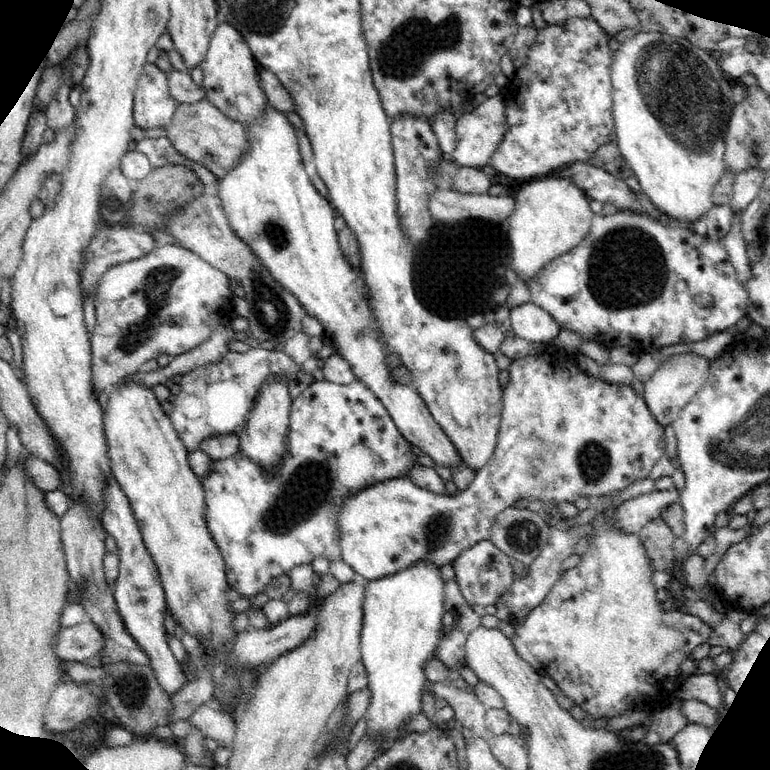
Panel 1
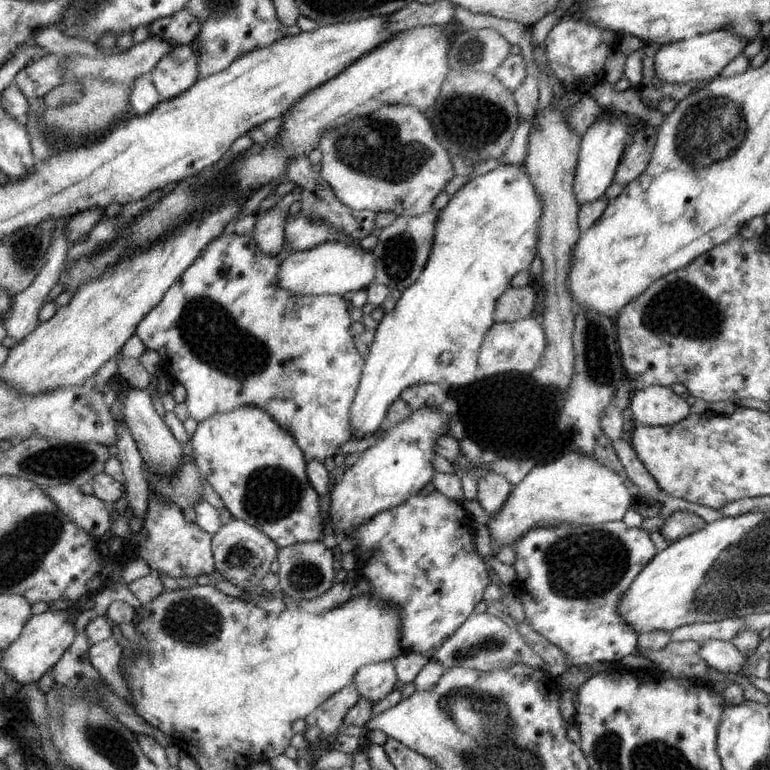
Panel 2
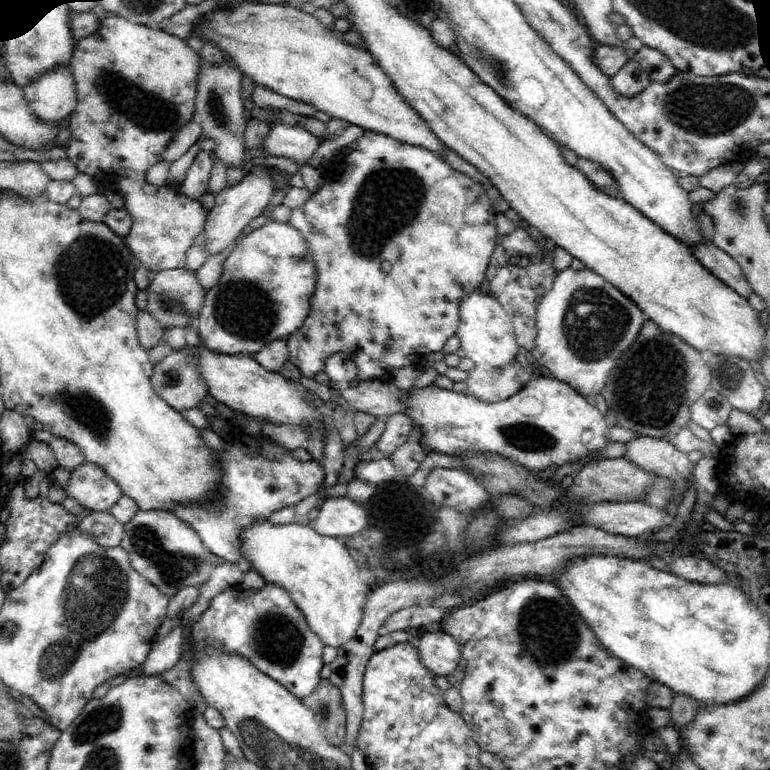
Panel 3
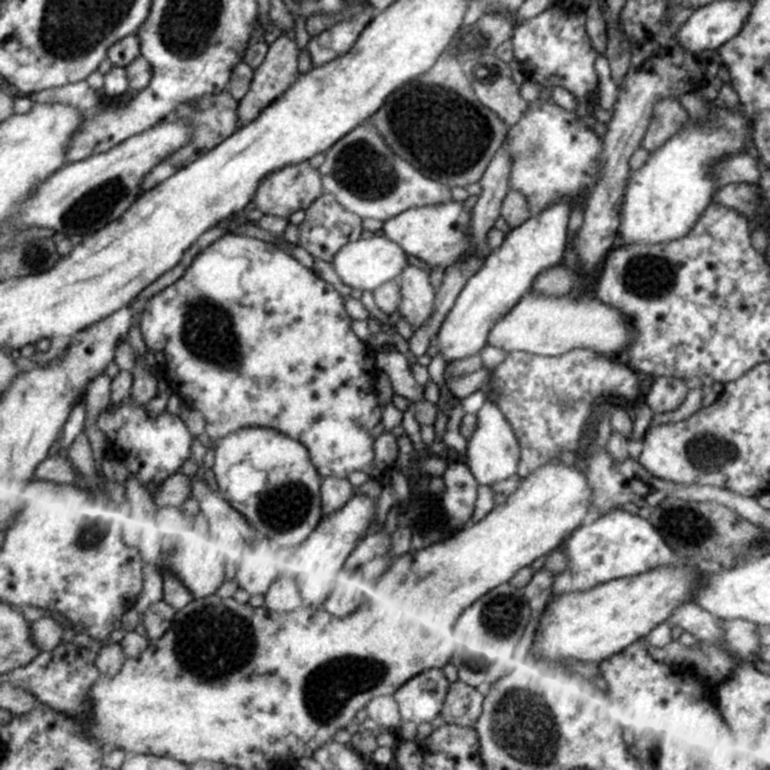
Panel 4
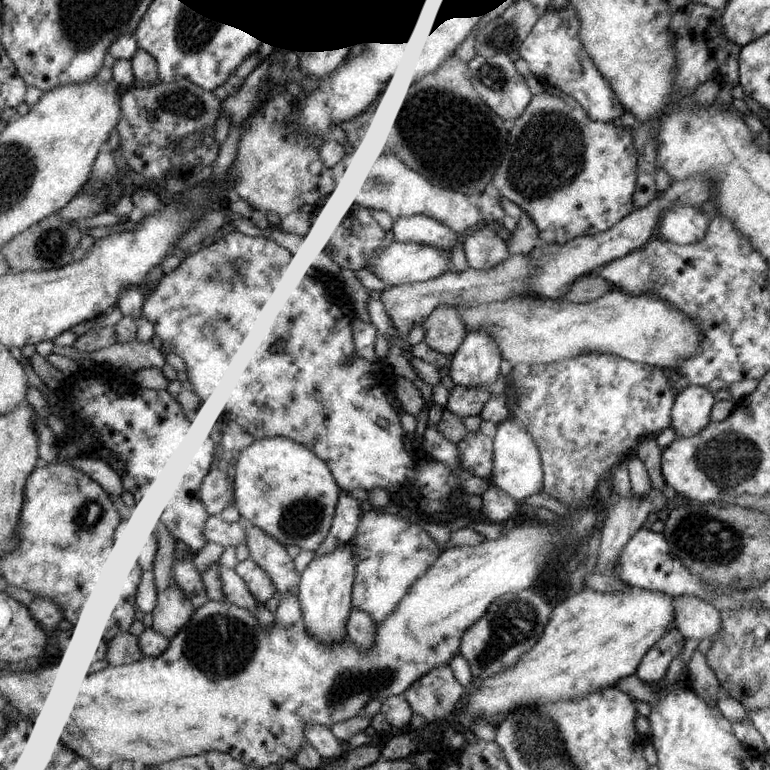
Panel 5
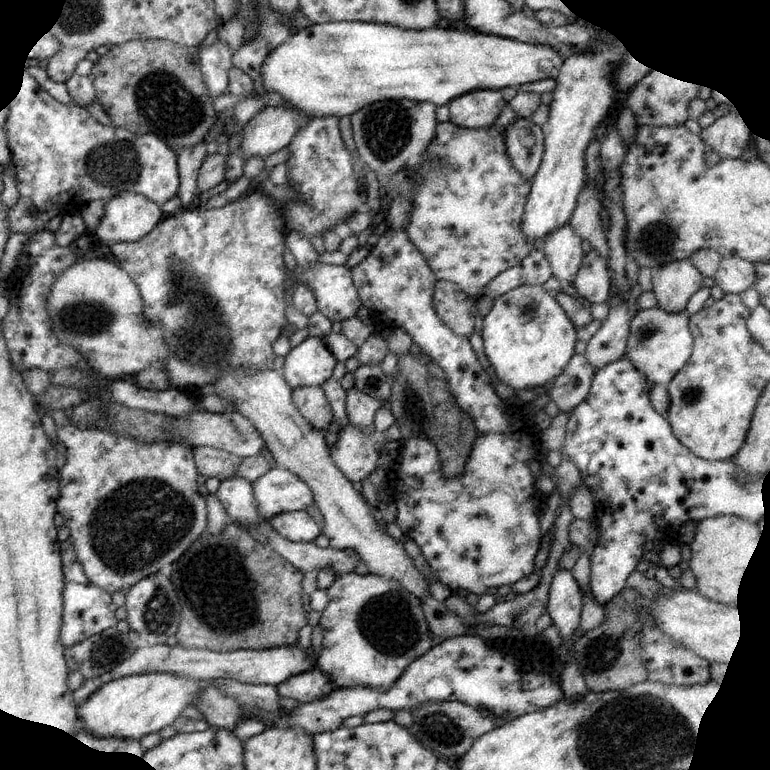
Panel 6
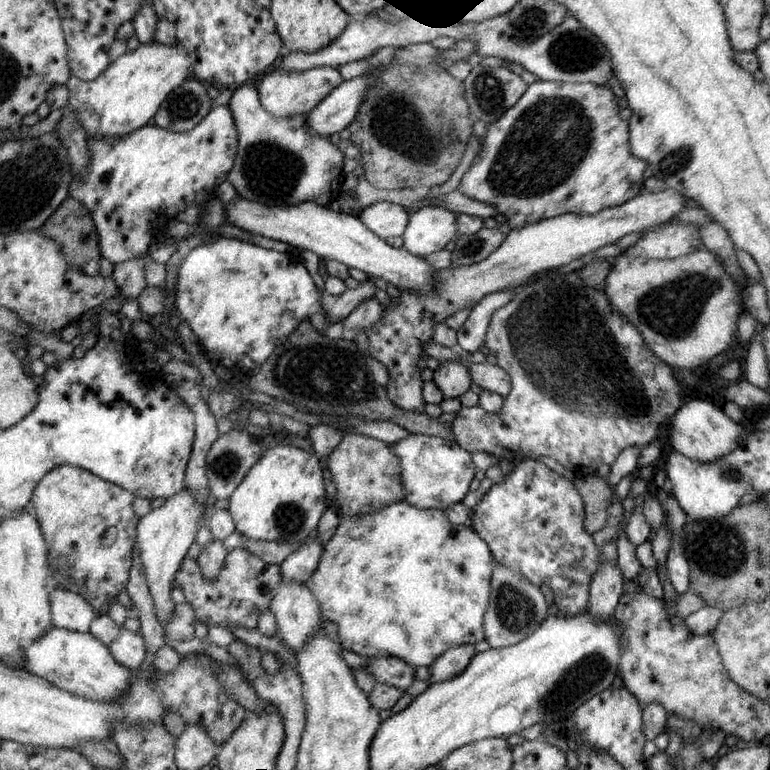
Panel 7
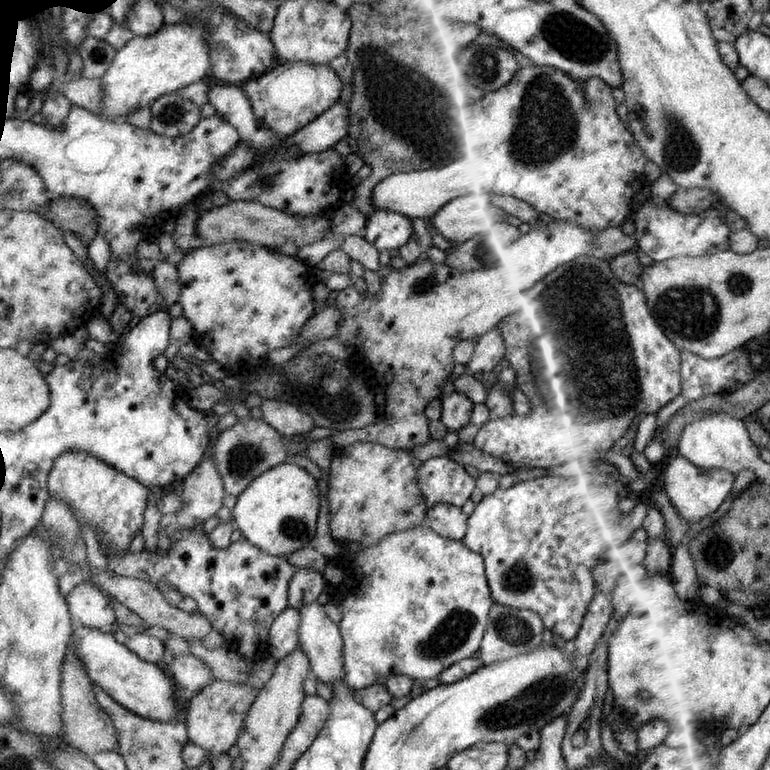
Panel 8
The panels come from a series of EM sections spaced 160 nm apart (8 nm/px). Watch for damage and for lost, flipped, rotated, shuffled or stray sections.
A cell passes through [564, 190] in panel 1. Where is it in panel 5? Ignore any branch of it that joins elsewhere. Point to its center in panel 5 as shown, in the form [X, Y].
[229, 686]

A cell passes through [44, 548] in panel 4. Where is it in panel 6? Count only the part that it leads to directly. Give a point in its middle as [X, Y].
[711, 397]

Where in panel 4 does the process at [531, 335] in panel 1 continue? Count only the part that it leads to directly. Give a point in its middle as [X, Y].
[495, 453]

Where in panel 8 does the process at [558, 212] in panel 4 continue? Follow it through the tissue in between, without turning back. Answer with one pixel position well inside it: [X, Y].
[458, 408]

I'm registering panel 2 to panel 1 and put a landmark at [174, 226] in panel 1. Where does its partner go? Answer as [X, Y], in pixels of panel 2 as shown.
[459, 127]

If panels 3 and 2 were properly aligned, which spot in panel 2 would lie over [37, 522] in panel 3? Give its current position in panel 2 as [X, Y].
[404, 752]

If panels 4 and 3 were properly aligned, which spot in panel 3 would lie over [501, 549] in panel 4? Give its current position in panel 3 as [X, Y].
[256, 547]

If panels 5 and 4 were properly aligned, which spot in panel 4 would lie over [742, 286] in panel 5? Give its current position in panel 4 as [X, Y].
[728, 279]

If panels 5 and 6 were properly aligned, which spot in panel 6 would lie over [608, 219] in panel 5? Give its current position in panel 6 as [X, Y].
[118, 442]

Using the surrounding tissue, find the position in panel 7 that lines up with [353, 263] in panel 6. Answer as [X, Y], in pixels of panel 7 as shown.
[470, 467]

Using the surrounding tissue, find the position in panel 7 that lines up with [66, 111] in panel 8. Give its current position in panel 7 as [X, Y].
[82, 108]

